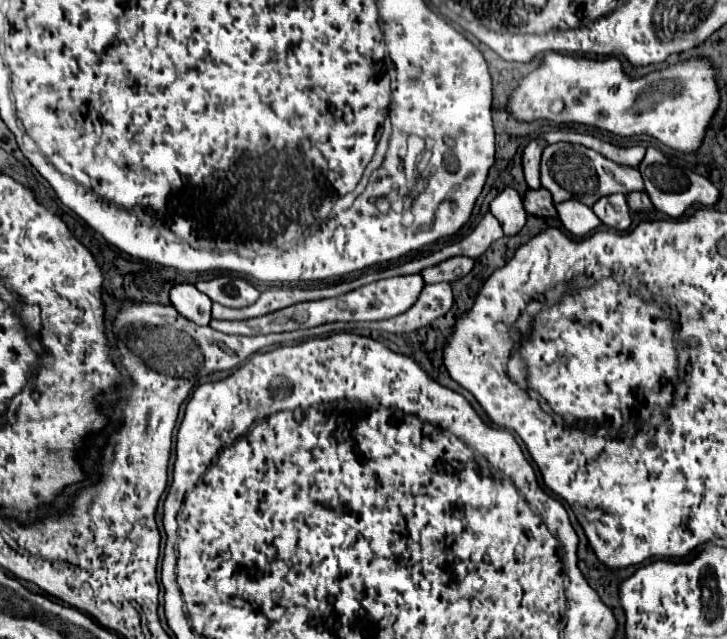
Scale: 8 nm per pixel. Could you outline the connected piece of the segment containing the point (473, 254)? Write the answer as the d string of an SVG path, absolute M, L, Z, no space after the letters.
M488 212L482 222L472 230L472 234L468 234L462 240L462 246L450 246L450 258L452 256L468 256L468 258L478 258L482 256L488 246L492 242L496 242L498 238L502 238L504 232L498 224L498 220Z

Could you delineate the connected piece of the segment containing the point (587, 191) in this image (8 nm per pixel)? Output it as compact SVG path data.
M556 142L544 148L542 162L540 162L540 182L546 190L550 190L556 202L576 198L586 206L592 206L598 198L614 192L626 194L632 190L644 190L642 176L636 168L630 168L626 164L614 164L612 160L598 154L596 150L570 142Z

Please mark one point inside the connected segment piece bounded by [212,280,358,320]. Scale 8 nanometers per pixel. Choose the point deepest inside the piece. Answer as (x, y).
(275, 298)

